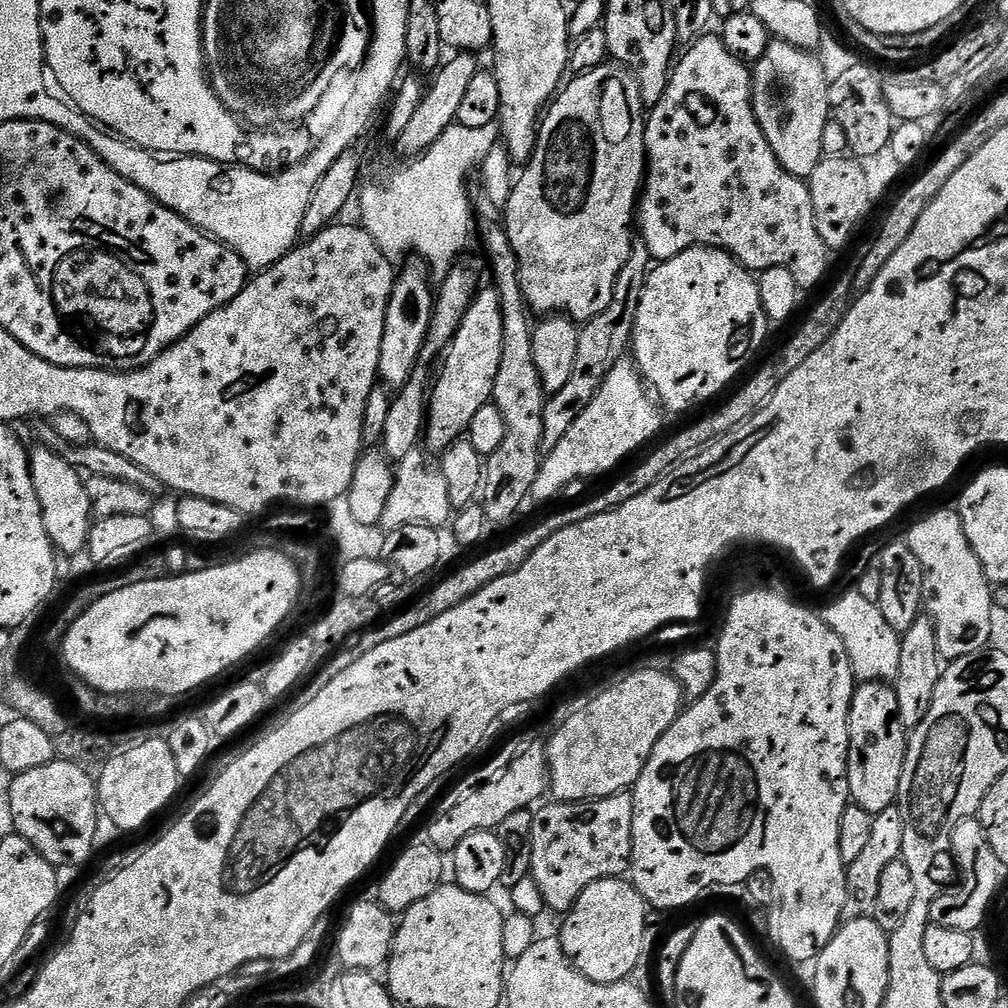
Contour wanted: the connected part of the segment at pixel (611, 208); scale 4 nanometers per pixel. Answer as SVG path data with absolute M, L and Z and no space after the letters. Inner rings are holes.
M605 62L594 70L573 75L559 89L558 95L549 103L538 124L536 149L532 151L532 159L523 165L521 174L512 185L509 202L502 214L502 223L508 230L510 246L514 246L514 254L520 263L520 285L524 297L528 300L529 309L539 314L563 314L570 320L587 322L594 319L606 306L610 306L610 298L614 298L614 286L618 282L618 274L622 274L622 266L632 253L634 243L634 217L638 212L638 201L642 195L642 185L646 179L646 142L644 141L644 125L646 123L646 105L640 93L640 84L636 81L635 72L619 62Z

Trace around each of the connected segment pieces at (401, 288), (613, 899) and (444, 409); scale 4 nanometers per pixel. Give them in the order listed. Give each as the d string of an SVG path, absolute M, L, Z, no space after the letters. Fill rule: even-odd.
M423 263L401 267L387 306L382 354L379 356L379 381L391 391L397 392L405 386L418 365L434 312L434 284L427 267Z
M617 878L594 882L594 886L586 886L586 890L582 890L578 902L574 902L574 906L563 917L564 925L558 933L562 950L572 967L577 968L590 982L619 984L627 981L635 973L638 957L642 955L642 938L650 932L648 912L650 913L649 904L627 879Z
M495 287L481 289L449 344L444 368L433 383L428 414L425 417L424 442L432 450L443 452L468 431L478 410L492 400L503 349L503 321L500 294Z

